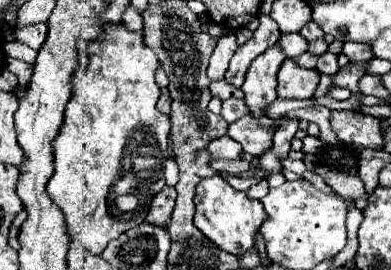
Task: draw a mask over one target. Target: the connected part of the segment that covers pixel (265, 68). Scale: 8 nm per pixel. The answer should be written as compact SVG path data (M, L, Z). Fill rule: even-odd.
M277 45L269 47L261 57L253 59L253 65L245 75L243 87L243 101L247 103L251 117L265 117L265 109L277 99L277 71L283 61L285 55Z

